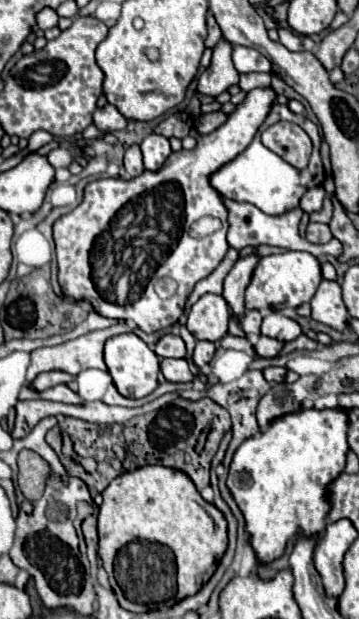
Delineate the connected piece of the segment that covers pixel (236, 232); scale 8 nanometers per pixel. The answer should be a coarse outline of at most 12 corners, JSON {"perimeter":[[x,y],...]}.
{"perimeter":[[222,197],[228,245],[274,245],[340,255],[332,239],[312,245],[298,235],[302,209],[266,215],[252,203]]}

